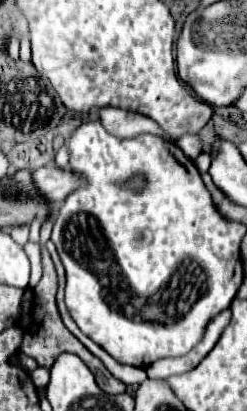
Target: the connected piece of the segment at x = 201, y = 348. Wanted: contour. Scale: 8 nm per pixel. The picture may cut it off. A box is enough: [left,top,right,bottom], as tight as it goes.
[197,310,231,354]

